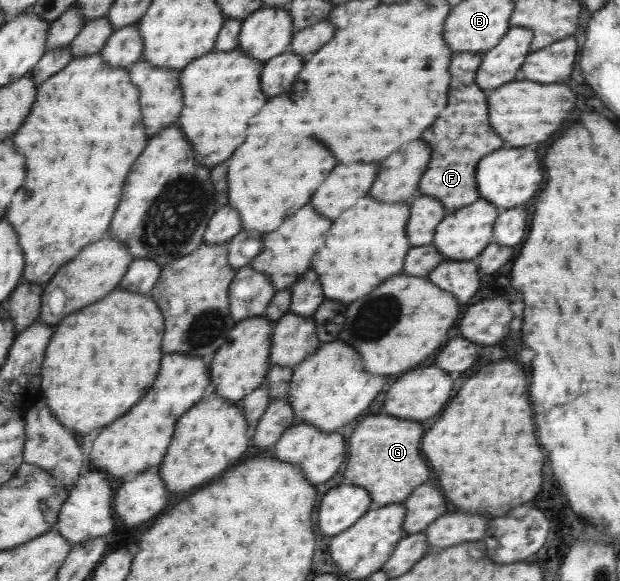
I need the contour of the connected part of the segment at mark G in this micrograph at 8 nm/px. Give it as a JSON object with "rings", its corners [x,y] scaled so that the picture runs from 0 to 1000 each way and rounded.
{"rings":[[[590,716],[565,750],[561,761],[561,799],[555,819],[584,836],[605,871],[647,867],[658,850],[694,826],[690,802],[677,785],[681,737],[674,726],[639,723],[632,716]]]}

